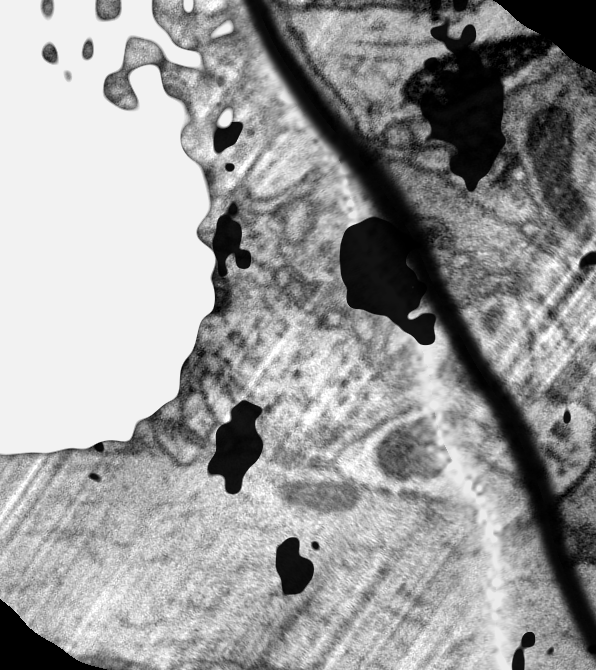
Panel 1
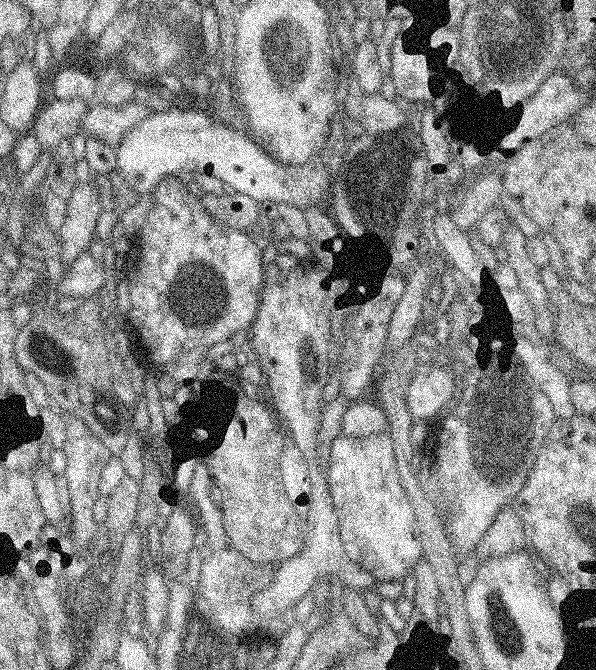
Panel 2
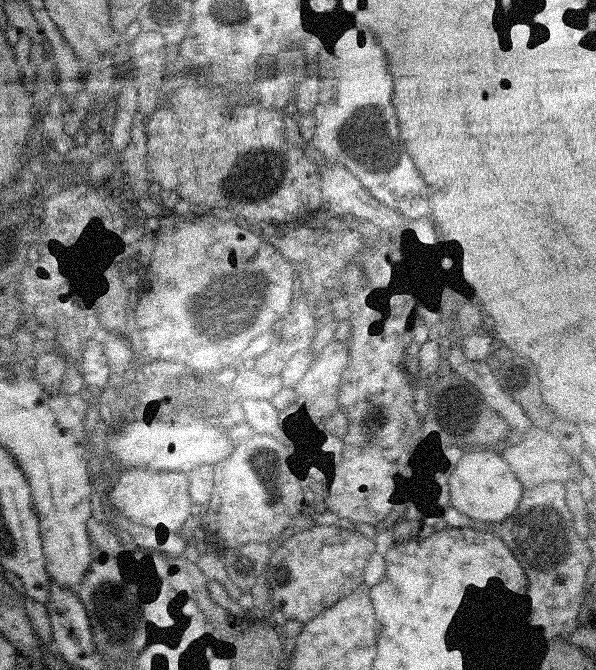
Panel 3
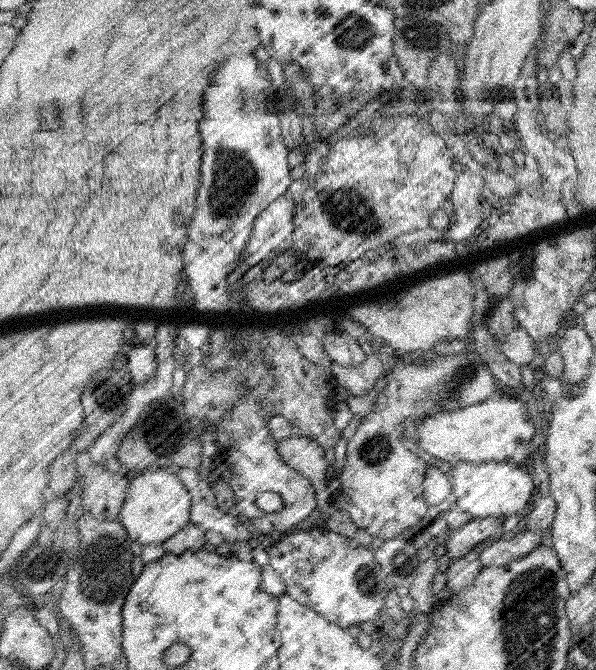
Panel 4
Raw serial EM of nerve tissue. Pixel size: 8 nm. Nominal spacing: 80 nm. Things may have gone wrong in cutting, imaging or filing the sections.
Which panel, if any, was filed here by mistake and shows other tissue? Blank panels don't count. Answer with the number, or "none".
2

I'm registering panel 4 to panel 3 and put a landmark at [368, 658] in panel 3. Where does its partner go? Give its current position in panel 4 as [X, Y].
[288, 669]

